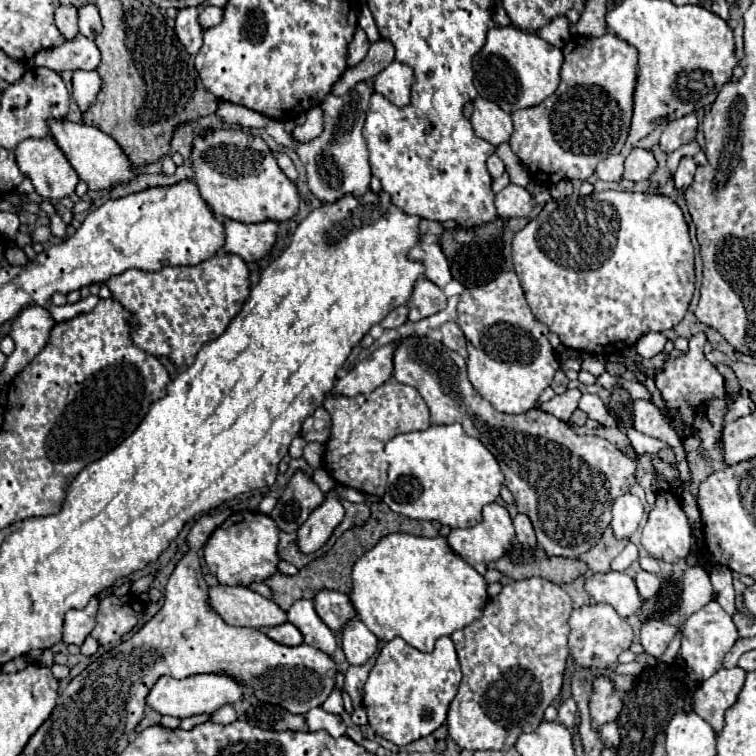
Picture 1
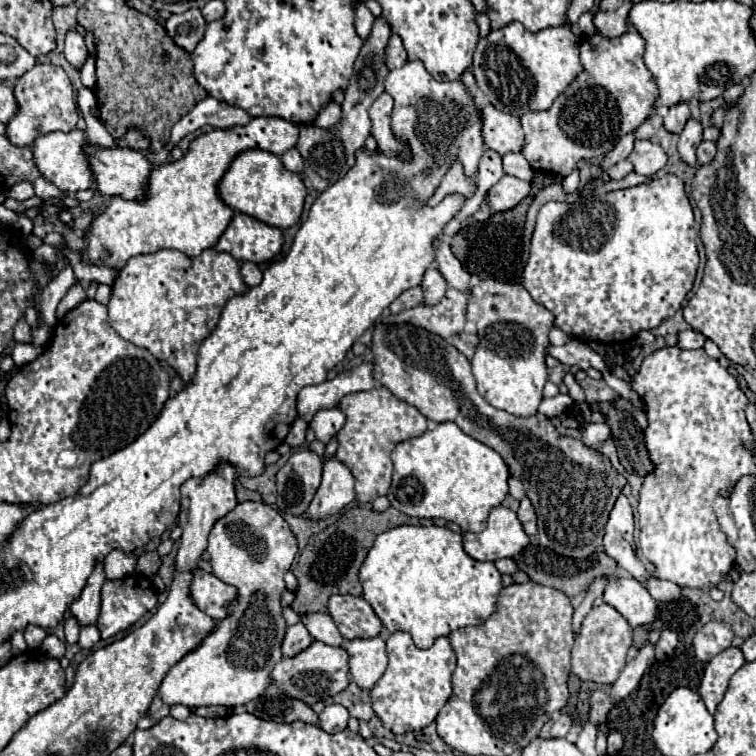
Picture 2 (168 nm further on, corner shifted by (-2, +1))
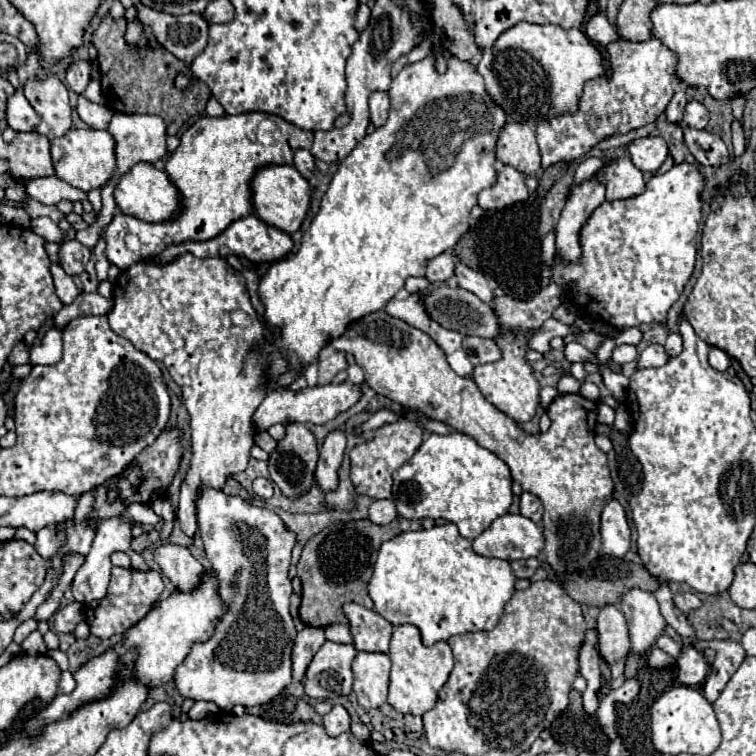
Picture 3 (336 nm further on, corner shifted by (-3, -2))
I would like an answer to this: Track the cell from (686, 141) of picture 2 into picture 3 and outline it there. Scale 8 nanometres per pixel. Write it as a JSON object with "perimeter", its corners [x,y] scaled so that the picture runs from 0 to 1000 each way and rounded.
{"perimeter":[[[914,132],[914,135],[909,135],[909,140],[906,140],[903,161],[906,161],[909,167],[917,167],[917,169],[925,169],[925,172],[927,172],[927,169],[933,169],[935,161],[938,161],[938,148],[935,148],[935,143],[933,143],[927,135]]]}

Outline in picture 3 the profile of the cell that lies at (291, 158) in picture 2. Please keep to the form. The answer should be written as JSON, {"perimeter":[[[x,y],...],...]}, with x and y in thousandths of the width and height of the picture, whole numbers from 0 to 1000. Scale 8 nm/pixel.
{"perimeter":[[[393,198],[390,201],[390,222],[401,230],[401,235],[411,235],[414,233],[414,225],[417,225],[417,209],[409,198]]]}

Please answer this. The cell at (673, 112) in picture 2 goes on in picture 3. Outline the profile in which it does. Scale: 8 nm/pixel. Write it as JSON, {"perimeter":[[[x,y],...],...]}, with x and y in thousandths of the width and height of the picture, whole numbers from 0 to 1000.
{"perimeter":[[[896,119],[896,122],[890,124],[890,130],[888,130],[888,135],[885,135],[885,138],[882,138],[882,143],[880,143],[880,153],[882,153],[882,159],[885,159],[885,161],[890,161],[890,164],[898,164],[898,161],[903,159],[906,138],[909,138],[906,122]]]}

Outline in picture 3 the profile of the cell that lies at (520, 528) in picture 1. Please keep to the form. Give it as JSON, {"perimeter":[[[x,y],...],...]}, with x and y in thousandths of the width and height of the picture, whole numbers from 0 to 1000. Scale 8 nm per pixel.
{"perimeter":[[[692,651],[689,653],[689,664],[687,664],[687,672],[689,672],[689,680],[702,685],[705,690],[716,690],[716,683],[718,683],[718,667],[710,656],[700,653],[700,651]]]}

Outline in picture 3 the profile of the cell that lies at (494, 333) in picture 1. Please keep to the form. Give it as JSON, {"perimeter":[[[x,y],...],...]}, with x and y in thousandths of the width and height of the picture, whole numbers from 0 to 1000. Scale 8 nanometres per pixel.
{"perimeter":[[[729,373],[702,397],[681,397],[676,392],[657,392],[652,399],[652,410],[663,423],[663,442],[655,447],[655,452],[660,452],[665,474],[652,481],[631,484],[626,492],[626,503],[634,511],[636,521],[652,537],[657,542],[663,542],[665,548],[671,548],[673,553],[679,553],[681,558],[700,558],[708,550],[710,534],[713,534],[713,519],[716,519],[716,511],[708,503],[705,492],[694,476],[694,466],[697,466],[694,442],[700,434],[713,434],[724,421],[729,421],[734,405],[739,405],[745,399],[745,392],[747,389],[739,381],[739,376]]]}

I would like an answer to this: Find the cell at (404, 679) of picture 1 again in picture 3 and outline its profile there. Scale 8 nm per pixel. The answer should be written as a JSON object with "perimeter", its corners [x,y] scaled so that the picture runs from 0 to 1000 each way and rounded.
{"perimeter":[[[530,825],[520,831],[517,844],[517,905],[515,905],[515,931],[530,944],[557,947],[570,934],[575,934],[575,923],[581,910],[591,902],[599,886],[599,865],[591,849],[578,849],[573,854],[560,854],[557,839],[552,828]]]}

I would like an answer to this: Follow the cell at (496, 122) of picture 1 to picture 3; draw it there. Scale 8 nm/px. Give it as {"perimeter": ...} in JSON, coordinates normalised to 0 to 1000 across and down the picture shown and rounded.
{"perimeter":[[[673,161],[657,185],[657,212],[681,220],[694,233],[716,230],[716,204],[708,172],[694,164]]]}

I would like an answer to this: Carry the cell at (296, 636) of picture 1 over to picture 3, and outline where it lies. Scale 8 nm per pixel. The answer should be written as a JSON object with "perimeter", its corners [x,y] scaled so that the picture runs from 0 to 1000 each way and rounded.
{"perimeter":[[[403,828],[393,839],[393,847],[388,854],[388,899],[393,899],[393,902],[403,899],[403,886],[411,878],[419,860],[430,852],[430,847],[433,844],[430,844],[427,831]]]}

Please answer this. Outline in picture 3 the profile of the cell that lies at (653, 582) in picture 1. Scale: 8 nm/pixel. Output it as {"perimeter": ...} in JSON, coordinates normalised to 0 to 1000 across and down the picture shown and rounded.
{"perimeter":[[[896,783],[890,794],[893,794],[893,802],[903,810],[914,810],[914,807],[922,807],[930,802],[930,796],[914,783]]]}

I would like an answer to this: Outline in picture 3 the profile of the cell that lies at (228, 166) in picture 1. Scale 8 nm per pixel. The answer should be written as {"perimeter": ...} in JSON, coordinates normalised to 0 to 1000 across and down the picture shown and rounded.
{"perimeter":[[[353,220],[340,228],[335,235],[335,272],[343,291],[358,296],[380,310],[388,310],[398,302],[411,267],[411,246],[393,228],[390,220]]]}

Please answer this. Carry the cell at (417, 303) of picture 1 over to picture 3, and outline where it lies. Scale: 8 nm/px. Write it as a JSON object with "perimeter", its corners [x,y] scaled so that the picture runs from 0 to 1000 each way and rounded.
{"perimeter":[[[586,333],[586,336],[581,336],[578,341],[567,344],[562,368],[565,368],[567,373],[591,373],[591,370],[599,365],[599,360],[602,360],[599,336]]]}

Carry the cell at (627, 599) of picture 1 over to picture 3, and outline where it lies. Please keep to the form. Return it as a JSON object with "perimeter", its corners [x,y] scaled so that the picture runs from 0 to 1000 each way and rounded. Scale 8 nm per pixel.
{"perimeter":[[[837,778],[824,788],[821,810],[829,817],[835,862],[853,865],[858,857],[866,854],[869,844],[880,833],[880,820],[872,810],[869,791],[861,783]]]}

